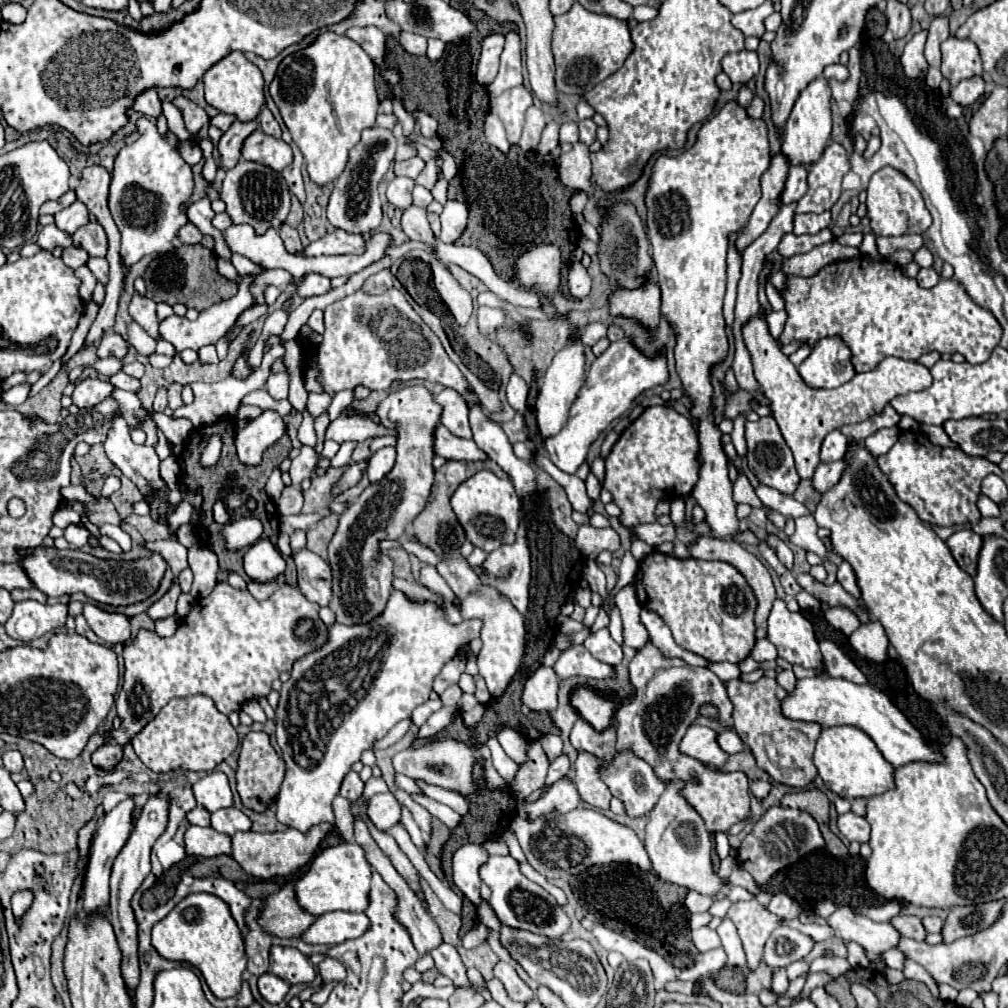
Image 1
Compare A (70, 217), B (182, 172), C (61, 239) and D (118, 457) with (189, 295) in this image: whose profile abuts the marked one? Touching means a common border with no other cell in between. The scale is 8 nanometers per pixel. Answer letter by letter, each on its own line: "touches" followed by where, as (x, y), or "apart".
A: apart
B: touches (165, 252)
C: apart
D: apart

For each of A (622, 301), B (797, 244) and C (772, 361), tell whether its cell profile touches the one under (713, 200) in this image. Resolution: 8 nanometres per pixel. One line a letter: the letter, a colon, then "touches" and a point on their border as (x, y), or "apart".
A: touches (660, 294)
B: apart
C: apart

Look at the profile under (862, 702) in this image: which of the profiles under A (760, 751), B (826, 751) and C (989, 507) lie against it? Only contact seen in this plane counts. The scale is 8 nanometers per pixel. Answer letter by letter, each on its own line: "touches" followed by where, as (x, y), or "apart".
A: touches (795, 719)
B: touches (868, 737)
C: apart

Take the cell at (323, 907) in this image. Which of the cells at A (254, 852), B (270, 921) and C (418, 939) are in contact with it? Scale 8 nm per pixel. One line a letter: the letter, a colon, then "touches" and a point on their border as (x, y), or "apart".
A: touches (310, 862)
B: touches (299, 903)
C: touches (365, 854)

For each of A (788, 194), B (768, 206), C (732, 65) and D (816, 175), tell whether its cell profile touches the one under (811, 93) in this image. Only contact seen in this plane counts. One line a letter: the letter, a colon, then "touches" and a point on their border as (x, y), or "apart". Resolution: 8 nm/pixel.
A: touches (799, 164)
B: touches (785, 156)
C: apart
D: touches (821, 155)

